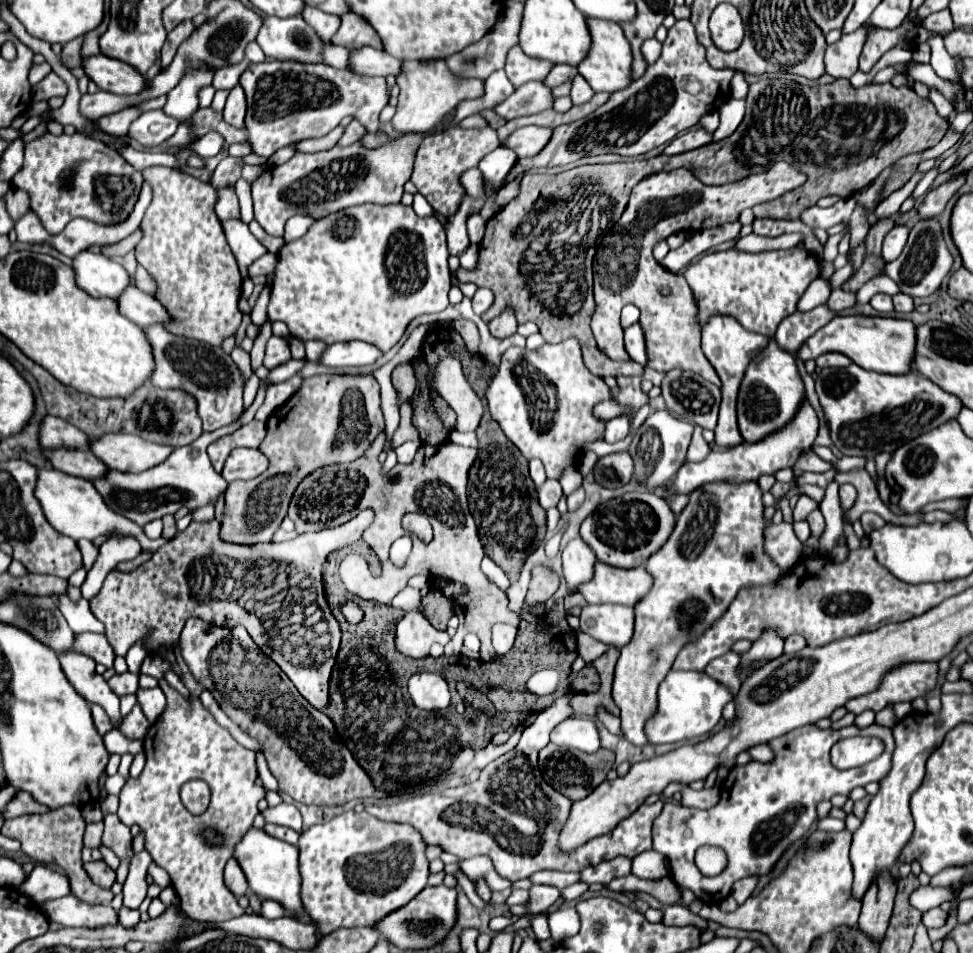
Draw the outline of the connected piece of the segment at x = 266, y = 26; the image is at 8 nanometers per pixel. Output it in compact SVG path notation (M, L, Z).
M301 14L291 18L265 16L257 44L271 60L293 60L303 64L323 64L323 42Z

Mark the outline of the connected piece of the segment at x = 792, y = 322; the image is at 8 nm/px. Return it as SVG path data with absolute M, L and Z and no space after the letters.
M819 304L811 312L795 312L795 314L787 316L779 324L775 340L779 342L781 348L785 348L787 352L795 354L799 350L799 346L809 336L813 336L819 328L823 328L833 318L835 318L835 312L829 310L827 304Z

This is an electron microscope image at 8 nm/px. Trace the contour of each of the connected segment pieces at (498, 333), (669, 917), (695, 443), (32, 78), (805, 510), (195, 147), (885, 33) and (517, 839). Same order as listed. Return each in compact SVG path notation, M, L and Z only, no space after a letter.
M503 310L497 318L493 318L489 322L489 332L495 336L495 338L507 338L511 334L517 332L518 323L513 310Z
M665 906L661 922L665 926L689 926L689 924L693 924L701 930L707 928L707 922L701 916L693 914L687 906Z
M697 426L695 428L695 434L693 434L693 440L691 440L691 448L687 452L687 460L689 462L697 462L697 460L703 460L707 456L707 452L711 452L709 444L703 440L701 436L701 428Z
M43 62L43 64L39 64L39 66L33 66L31 72L29 72L29 82L35 86L35 84L41 82L49 72L51 72L51 66L49 66L47 62Z
M805 494L800 495L799 502L797 502L795 510L793 510L795 520L805 520L805 516L807 516L811 510L815 510L815 508L819 508L819 506L815 504L815 500L811 500L811 498Z
M209 132L209 134L205 134L203 138L199 138L195 142L187 142L183 146L169 148L167 154L179 154L181 150L191 150L191 152L195 152L201 158L211 158L211 156L221 152L221 146L223 146L223 138L217 132Z
M903 22L895 30L871 30L871 36L869 36L867 44L863 46L863 52L861 52L861 58L859 58L859 70L871 72L871 68L877 64L877 60L887 50L891 50L893 46L903 42L905 36L911 32L911 28L913 28L911 22Z
M569 688L567 694L555 698L555 702L537 716L533 726L523 732L519 744L511 752L485 766L481 776L471 786L463 790L455 788L445 794L423 794L391 806L373 804L365 810L385 822L411 824L419 830L427 846L439 846L443 852L449 852L457 858L489 856L497 874L511 882L529 878L539 870L581 872L583 868L595 866L603 860L613 860L617 856L635 858L637 854L651 850L651 828L653 820L663 810L661 800L651 806L643 804L629 818L621 820L615 830L585 842L573 852L559 850L557 838L565 826L563 822L567 822L573 802L543 780L537 766L537 754L549 742L551 728L573 714L571 698L575 694L577 690Z

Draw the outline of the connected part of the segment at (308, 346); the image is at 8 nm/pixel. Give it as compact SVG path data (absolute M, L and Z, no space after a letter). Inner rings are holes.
M315 340L313 342L305 342L305 354L307 354L307 360L309 362L317 360L323 350L325 350L325 346L321 342L315 342Z

